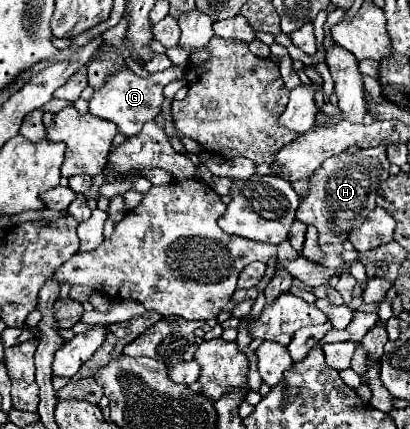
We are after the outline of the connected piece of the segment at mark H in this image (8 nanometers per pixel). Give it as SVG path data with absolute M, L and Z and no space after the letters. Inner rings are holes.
M385 147L361 149L357 155L343 151L327 159L309 179L309 189L297 207L297 219L317 227L319 245L347 241L349 233L363 223L369 211L375 209L375 197L381 183L389 177L389 161Z

